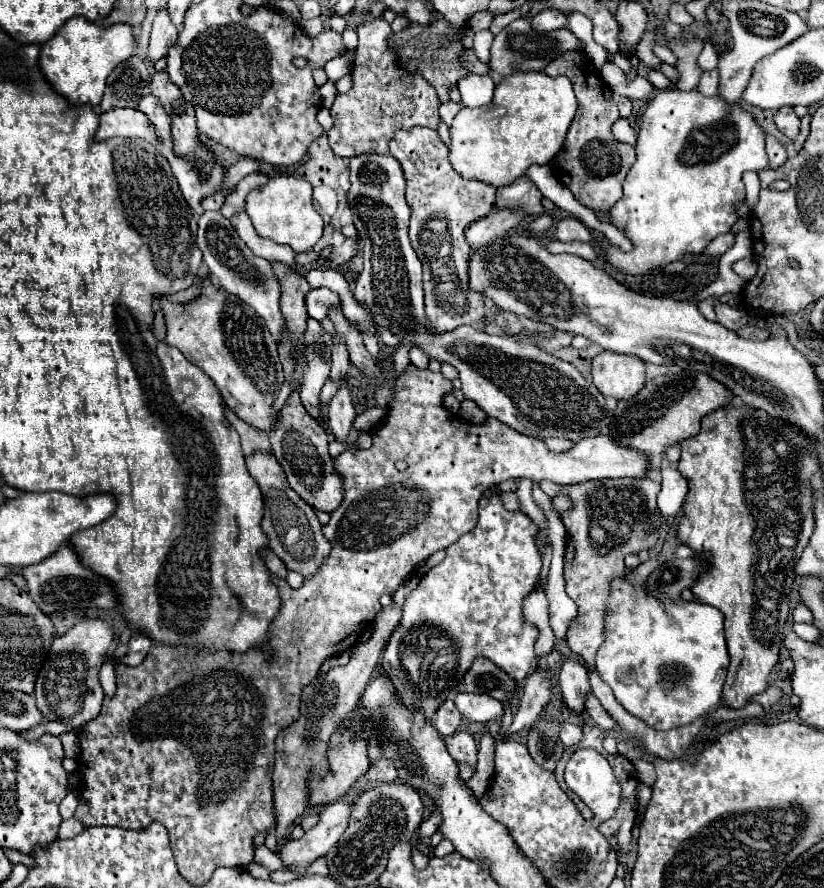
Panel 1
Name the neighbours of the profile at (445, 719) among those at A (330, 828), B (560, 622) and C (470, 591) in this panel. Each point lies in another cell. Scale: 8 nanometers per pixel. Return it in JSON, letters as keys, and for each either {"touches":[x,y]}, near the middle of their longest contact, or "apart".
{"A":"apart","B":"apart","C":{"touches":[439,705]}}

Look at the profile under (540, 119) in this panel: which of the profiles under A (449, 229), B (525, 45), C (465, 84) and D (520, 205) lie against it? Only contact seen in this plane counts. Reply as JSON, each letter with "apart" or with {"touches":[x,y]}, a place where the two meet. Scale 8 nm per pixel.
{"A":{"touches":[468,178]},"B":{"touches":[520,70]},"C":{"touches":[483,105]},"D":{"touches":[510,183]}}

